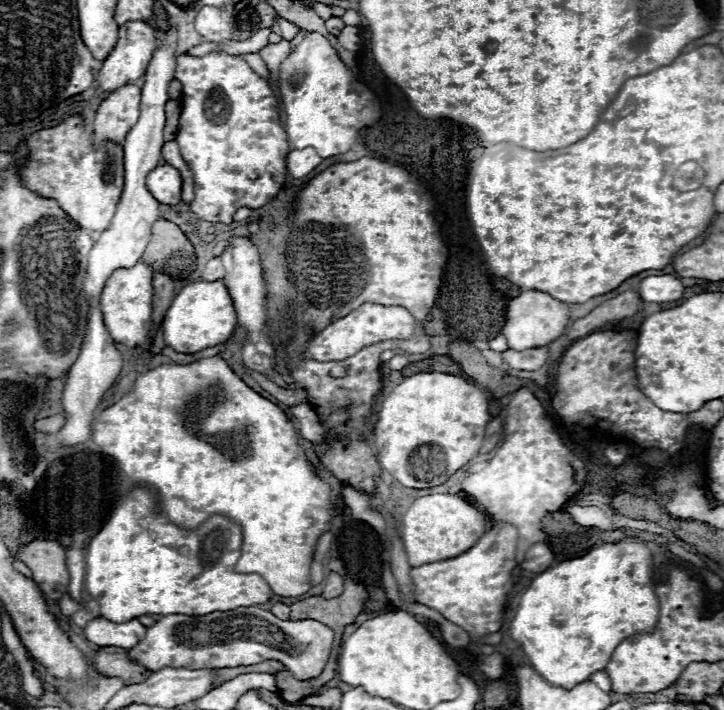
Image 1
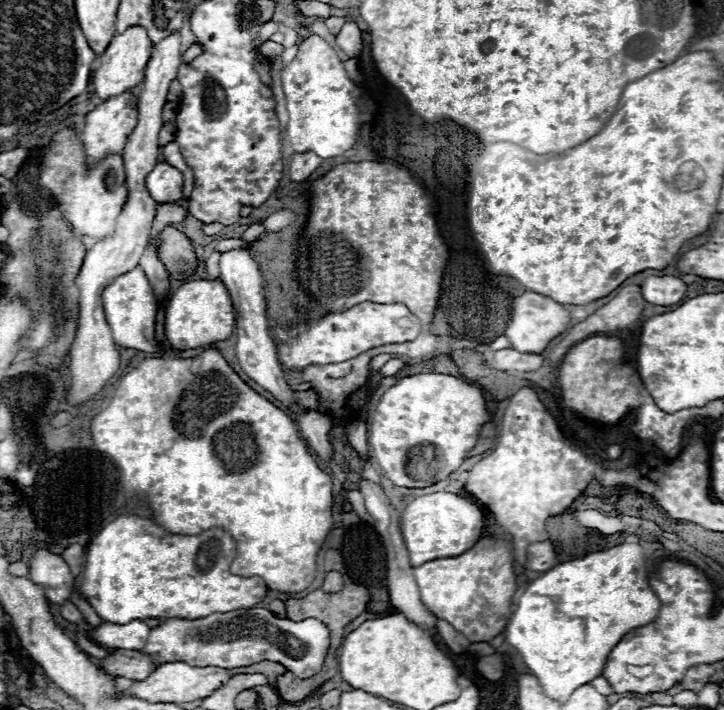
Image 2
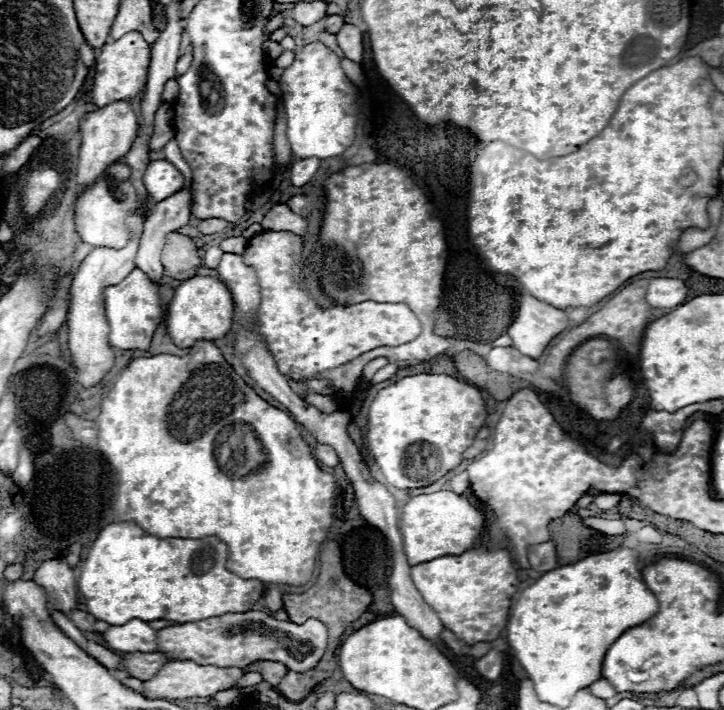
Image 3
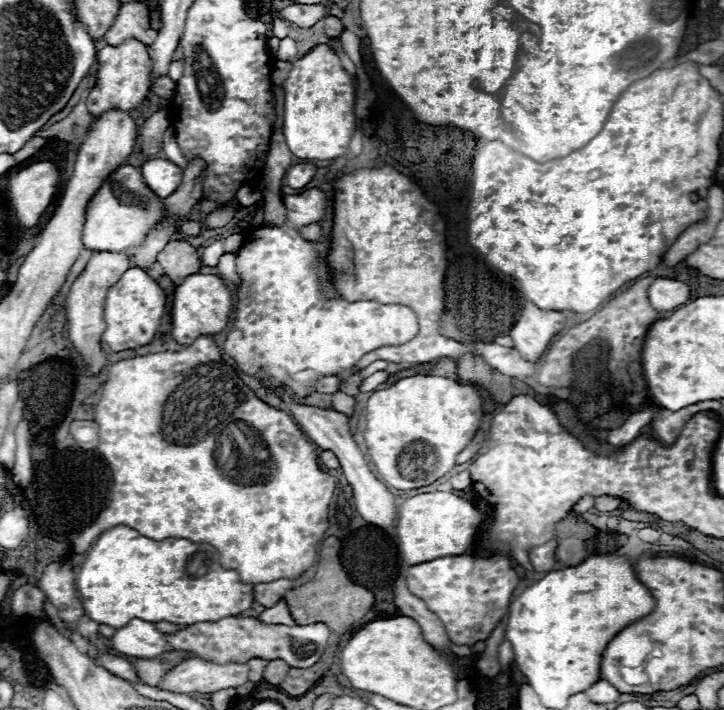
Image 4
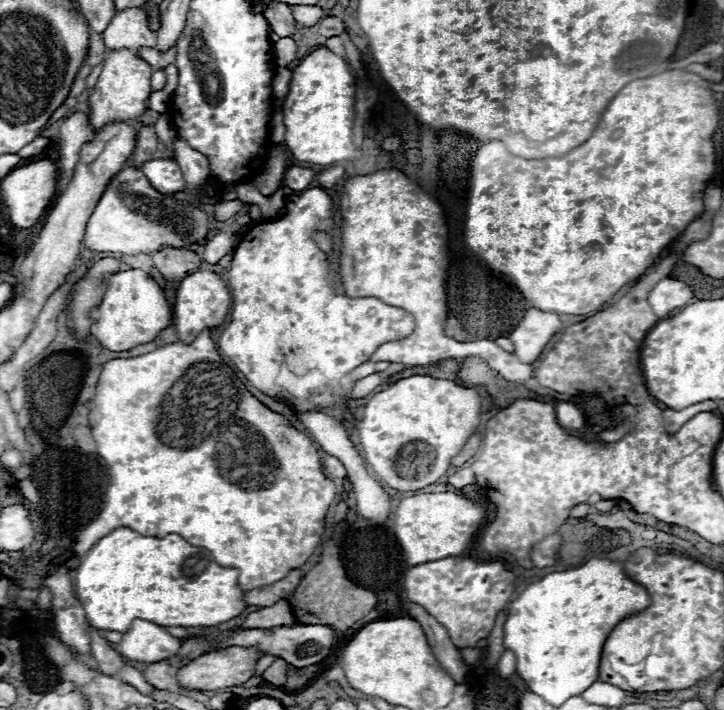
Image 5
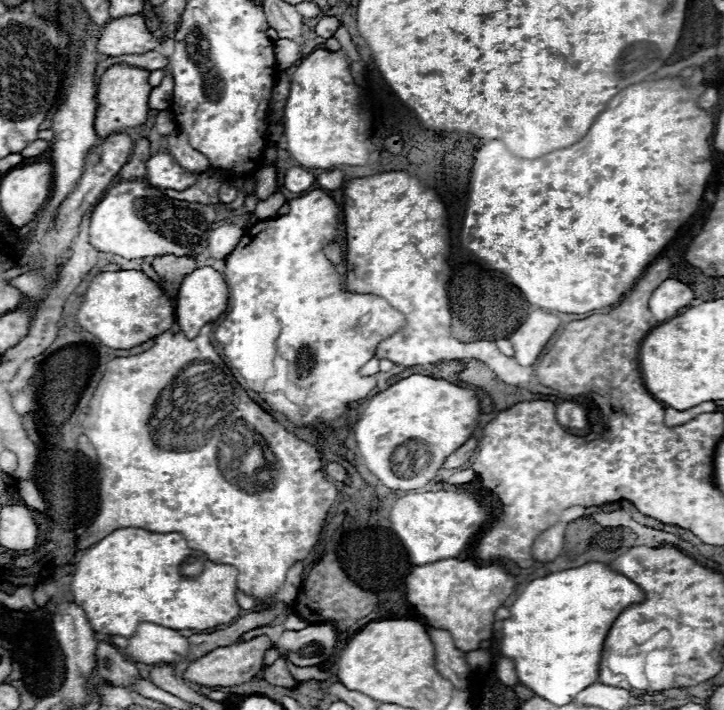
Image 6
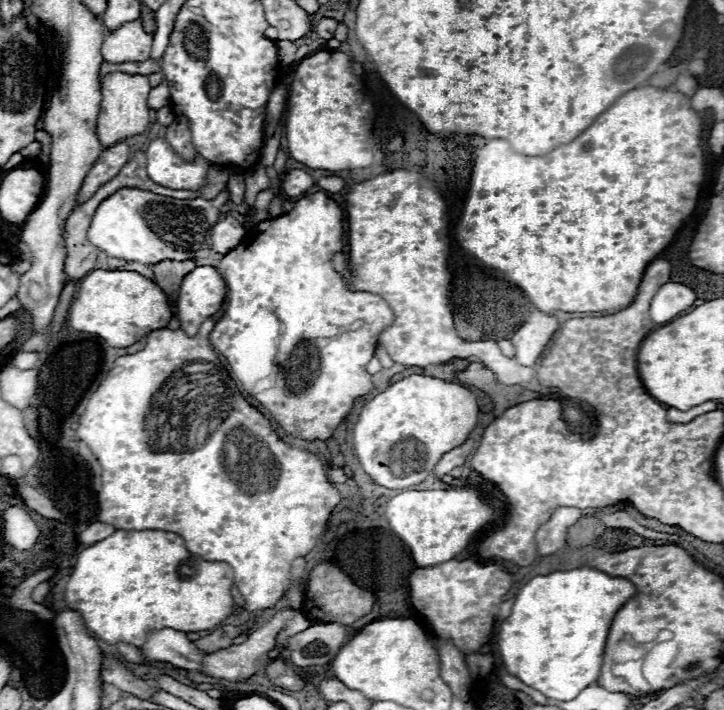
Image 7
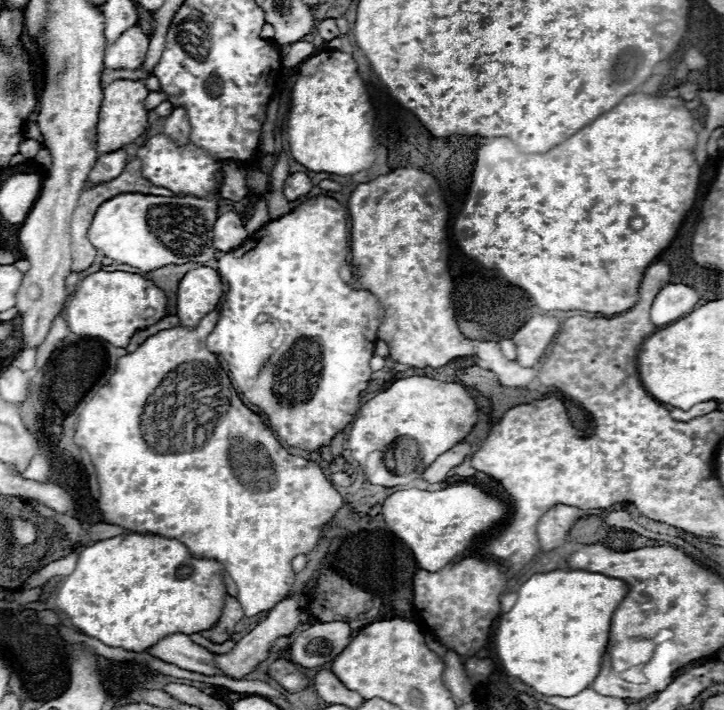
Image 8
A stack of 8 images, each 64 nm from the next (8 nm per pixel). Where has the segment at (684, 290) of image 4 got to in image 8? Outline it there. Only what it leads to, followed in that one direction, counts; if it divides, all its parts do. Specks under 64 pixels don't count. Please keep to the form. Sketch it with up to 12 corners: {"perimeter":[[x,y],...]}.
{"perimeter":[[668,284],[654,298],[650,318],[664,328],[690,314],[700,296]]}

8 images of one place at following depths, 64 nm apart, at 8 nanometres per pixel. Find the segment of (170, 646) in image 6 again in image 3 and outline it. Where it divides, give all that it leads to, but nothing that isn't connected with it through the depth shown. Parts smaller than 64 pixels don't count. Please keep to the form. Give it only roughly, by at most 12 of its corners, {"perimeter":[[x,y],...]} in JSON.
{"perimeter":[[138,618],[102,638],[116,652],[158,652],[156,630]]}

